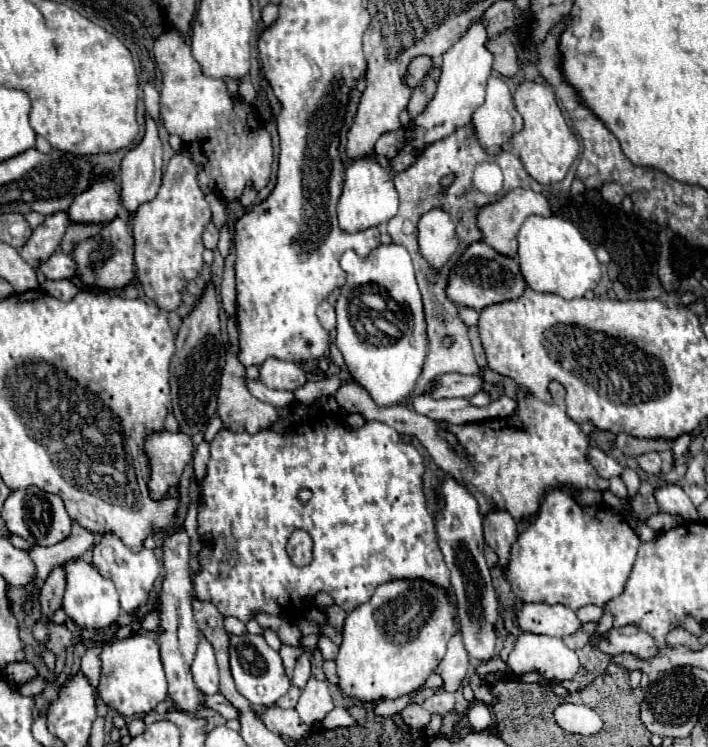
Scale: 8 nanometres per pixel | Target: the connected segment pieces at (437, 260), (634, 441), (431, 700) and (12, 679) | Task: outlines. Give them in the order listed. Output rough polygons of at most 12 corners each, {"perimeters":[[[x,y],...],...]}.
{"perimeters":[[[440,209],[422,215],[422,257],[440,269],[458,249],[454,221]],[[620,433],[616,447],[624,455],[638,457],[672,447],[664,439],[638,439]],[[434,693],[422,703],[430,713],[450,713],[454,695]],[[26,661],[6,665],[2,674],[8,682],[22,685],[36,677]]]}

